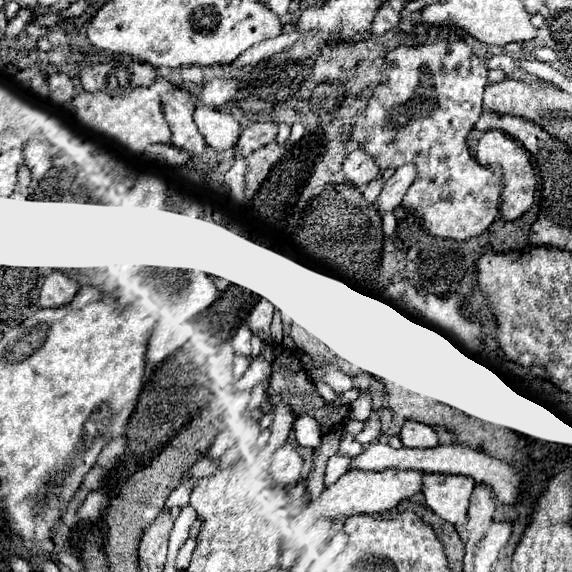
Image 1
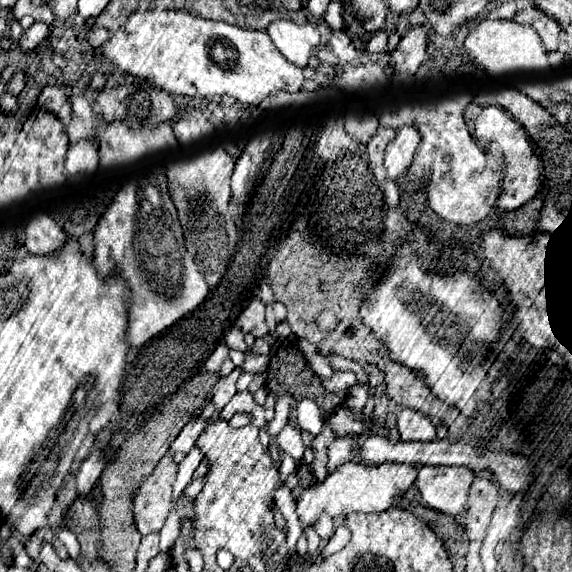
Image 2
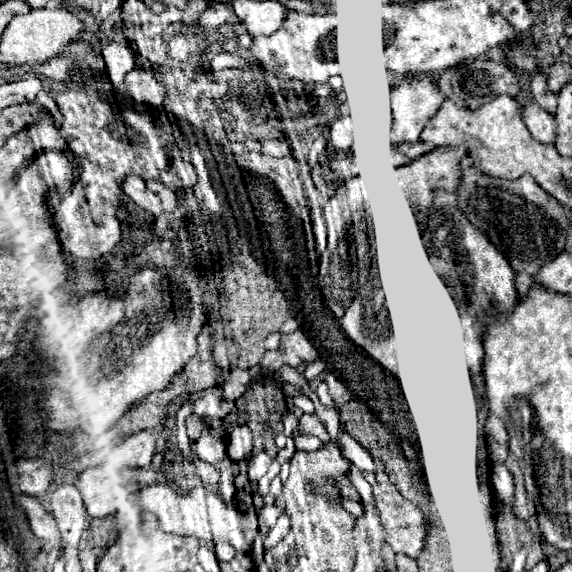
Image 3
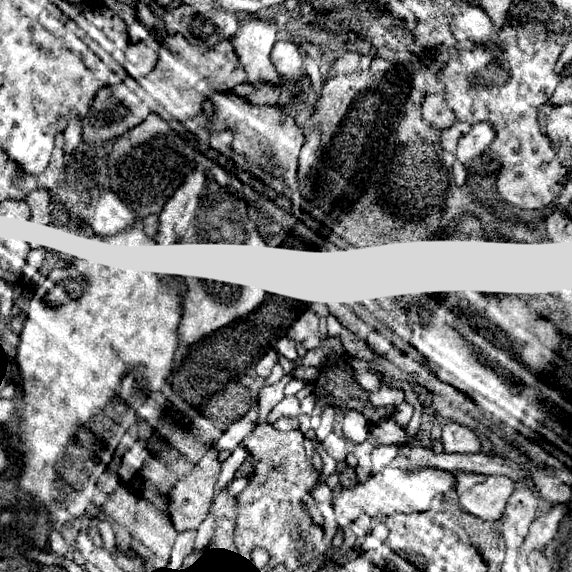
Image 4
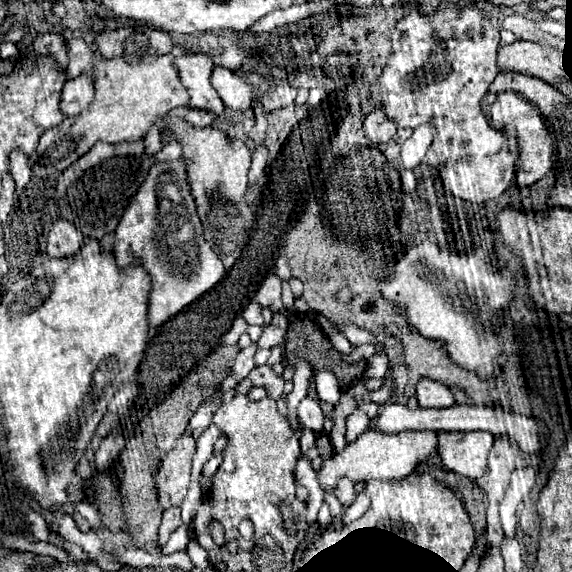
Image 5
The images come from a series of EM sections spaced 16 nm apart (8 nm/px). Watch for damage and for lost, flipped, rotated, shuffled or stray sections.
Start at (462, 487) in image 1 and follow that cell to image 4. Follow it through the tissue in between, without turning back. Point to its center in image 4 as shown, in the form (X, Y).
(486, 497)

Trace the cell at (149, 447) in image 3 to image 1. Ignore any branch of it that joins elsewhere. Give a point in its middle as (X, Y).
(415, 435)

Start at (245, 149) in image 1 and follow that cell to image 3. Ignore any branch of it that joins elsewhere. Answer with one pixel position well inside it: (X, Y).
(275, 148)

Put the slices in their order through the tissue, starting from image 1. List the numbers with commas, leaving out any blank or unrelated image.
1, 5, 2, 4, 3

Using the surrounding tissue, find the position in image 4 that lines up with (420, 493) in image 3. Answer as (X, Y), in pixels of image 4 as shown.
(174, 465)

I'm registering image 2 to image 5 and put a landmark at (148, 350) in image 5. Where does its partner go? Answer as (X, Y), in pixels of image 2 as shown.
(130, 370)

